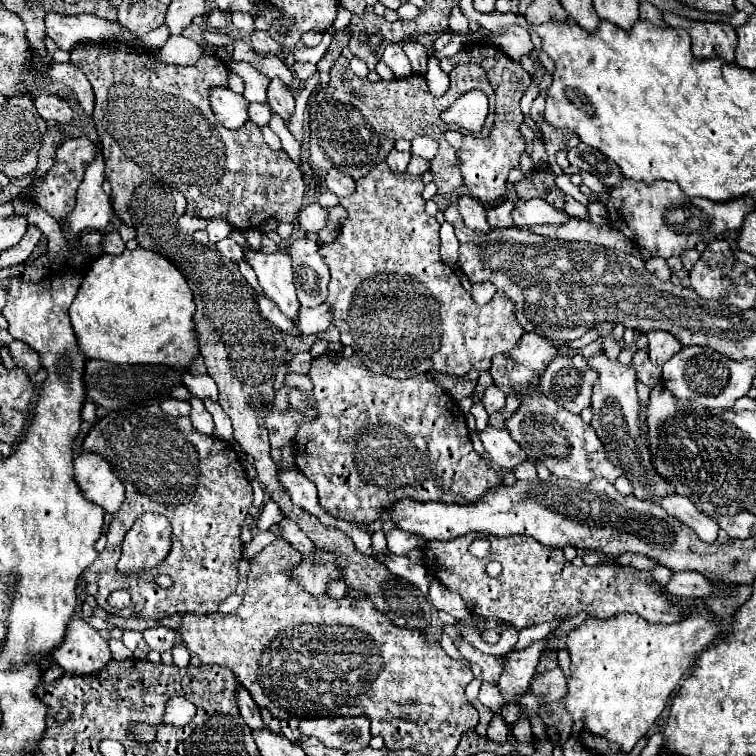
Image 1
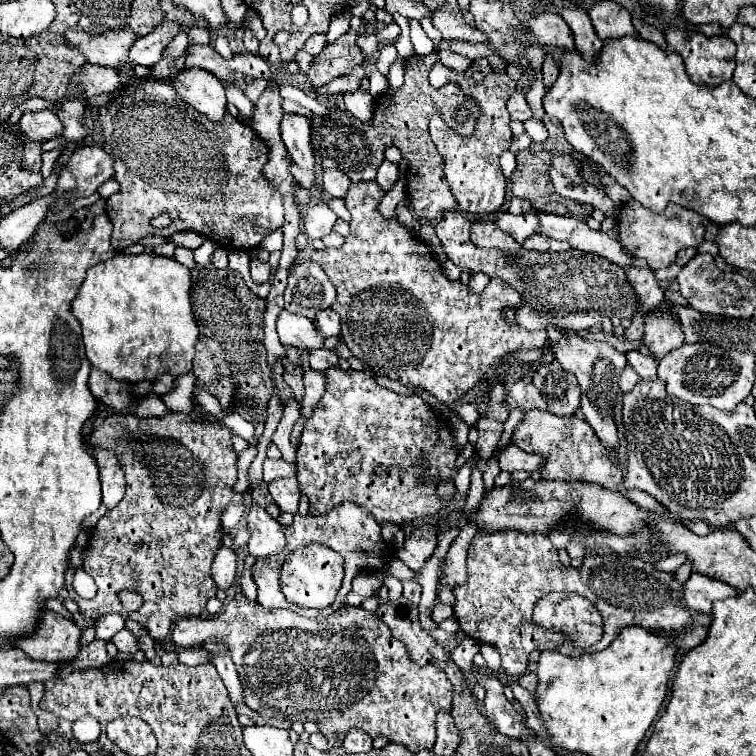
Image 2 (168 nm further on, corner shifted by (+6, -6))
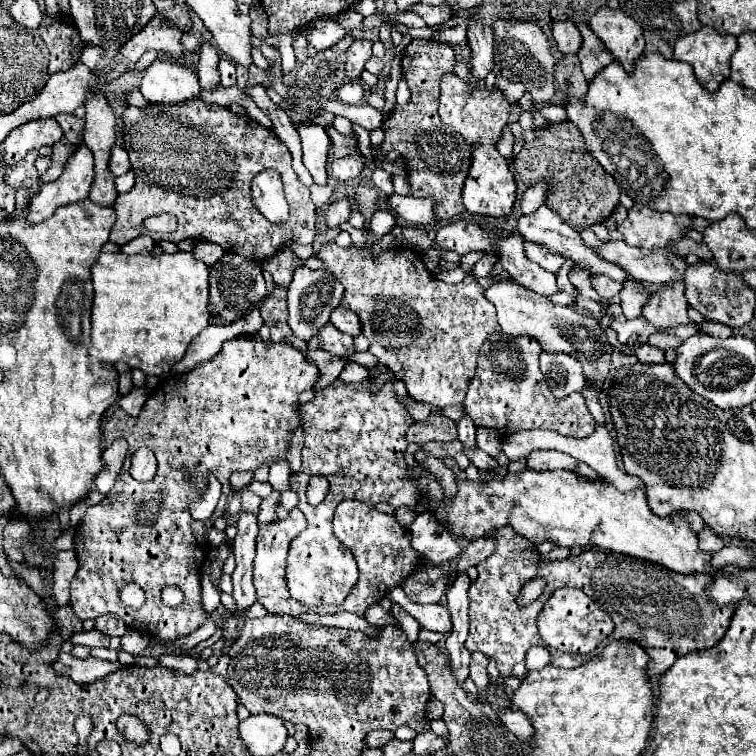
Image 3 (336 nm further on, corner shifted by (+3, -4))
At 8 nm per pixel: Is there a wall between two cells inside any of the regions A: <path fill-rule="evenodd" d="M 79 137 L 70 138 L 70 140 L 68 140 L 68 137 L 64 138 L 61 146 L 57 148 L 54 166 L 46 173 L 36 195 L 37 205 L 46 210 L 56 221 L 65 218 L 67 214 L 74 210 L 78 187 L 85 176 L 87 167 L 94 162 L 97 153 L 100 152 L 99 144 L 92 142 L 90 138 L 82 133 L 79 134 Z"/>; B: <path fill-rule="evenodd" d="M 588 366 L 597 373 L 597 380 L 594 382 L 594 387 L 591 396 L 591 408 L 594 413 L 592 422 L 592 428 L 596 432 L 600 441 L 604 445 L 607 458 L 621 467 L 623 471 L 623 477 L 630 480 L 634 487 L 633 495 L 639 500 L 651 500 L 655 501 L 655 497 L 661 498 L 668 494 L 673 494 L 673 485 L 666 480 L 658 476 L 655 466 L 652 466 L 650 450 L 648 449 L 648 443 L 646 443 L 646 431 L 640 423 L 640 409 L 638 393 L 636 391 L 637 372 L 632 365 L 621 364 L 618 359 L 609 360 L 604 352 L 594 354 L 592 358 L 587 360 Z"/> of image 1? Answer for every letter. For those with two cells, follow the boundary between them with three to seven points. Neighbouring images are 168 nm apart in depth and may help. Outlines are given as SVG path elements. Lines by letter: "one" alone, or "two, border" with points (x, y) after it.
A: one
B: one

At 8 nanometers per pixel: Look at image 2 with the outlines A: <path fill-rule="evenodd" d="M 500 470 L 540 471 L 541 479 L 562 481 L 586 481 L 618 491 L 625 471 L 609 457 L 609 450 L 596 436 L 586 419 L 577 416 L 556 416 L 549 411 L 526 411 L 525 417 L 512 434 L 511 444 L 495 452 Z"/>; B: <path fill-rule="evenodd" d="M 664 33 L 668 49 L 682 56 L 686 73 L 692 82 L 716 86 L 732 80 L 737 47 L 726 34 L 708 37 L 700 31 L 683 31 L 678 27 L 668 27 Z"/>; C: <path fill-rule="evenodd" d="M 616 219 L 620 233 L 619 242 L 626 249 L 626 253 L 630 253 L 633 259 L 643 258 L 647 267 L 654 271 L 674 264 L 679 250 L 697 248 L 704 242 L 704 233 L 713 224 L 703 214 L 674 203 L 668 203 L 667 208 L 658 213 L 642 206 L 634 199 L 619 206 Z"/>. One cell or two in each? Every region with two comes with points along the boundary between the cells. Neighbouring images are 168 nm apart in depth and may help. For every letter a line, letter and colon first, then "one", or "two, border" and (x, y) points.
A: two, border (511, 444), (513, 443), (526, 451), (537, 452), (544, 459), (539, 469)
B: one
C: one

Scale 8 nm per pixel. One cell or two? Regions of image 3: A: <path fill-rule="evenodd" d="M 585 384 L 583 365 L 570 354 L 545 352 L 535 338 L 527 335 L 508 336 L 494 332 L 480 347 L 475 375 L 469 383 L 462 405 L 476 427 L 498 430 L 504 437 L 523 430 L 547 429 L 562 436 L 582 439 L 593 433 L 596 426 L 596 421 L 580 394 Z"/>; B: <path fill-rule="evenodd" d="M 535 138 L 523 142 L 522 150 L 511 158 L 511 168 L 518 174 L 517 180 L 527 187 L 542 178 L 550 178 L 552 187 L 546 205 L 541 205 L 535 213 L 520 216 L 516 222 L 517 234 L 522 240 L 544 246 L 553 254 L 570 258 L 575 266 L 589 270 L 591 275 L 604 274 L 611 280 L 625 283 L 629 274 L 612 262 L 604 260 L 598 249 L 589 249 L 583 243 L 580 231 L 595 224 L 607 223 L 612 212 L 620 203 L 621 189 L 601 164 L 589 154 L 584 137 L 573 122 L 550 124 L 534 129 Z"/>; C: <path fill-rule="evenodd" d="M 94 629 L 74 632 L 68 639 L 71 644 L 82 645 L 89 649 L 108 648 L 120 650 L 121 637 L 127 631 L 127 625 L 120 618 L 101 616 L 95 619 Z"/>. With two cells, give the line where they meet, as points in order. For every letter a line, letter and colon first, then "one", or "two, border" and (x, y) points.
A: two, border (544, 351), (539, 356), (539, 368), (550, 391), (557, 398), (572, 392), (579, 393)
B: two, border (546, 205), (554, 209), (567, 223), (579, 232)
C: two, border (94, 629), (107, 633), (120, 637)

